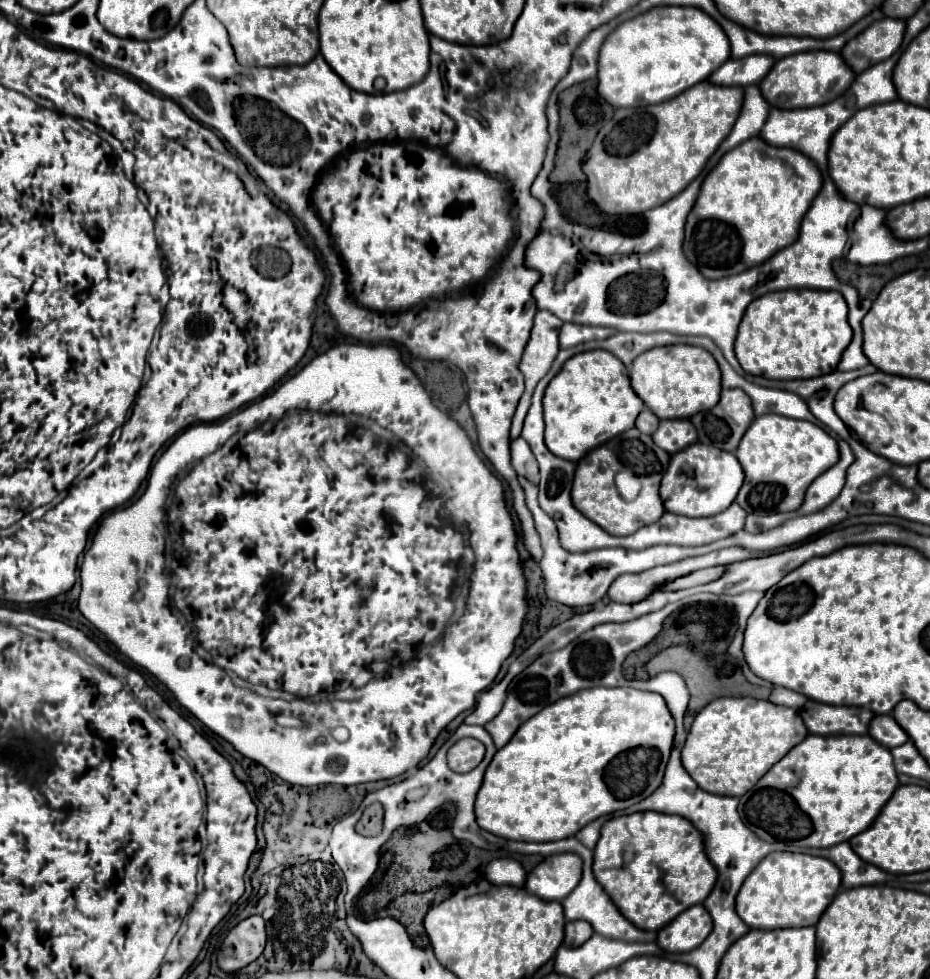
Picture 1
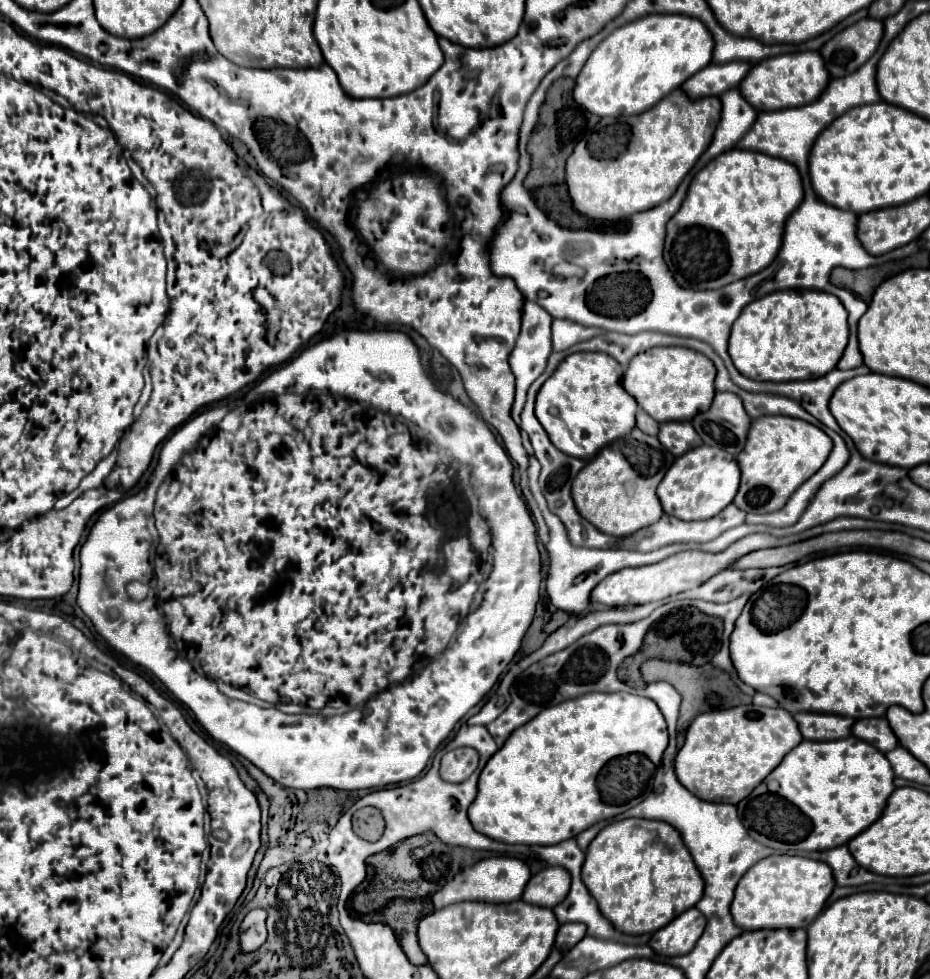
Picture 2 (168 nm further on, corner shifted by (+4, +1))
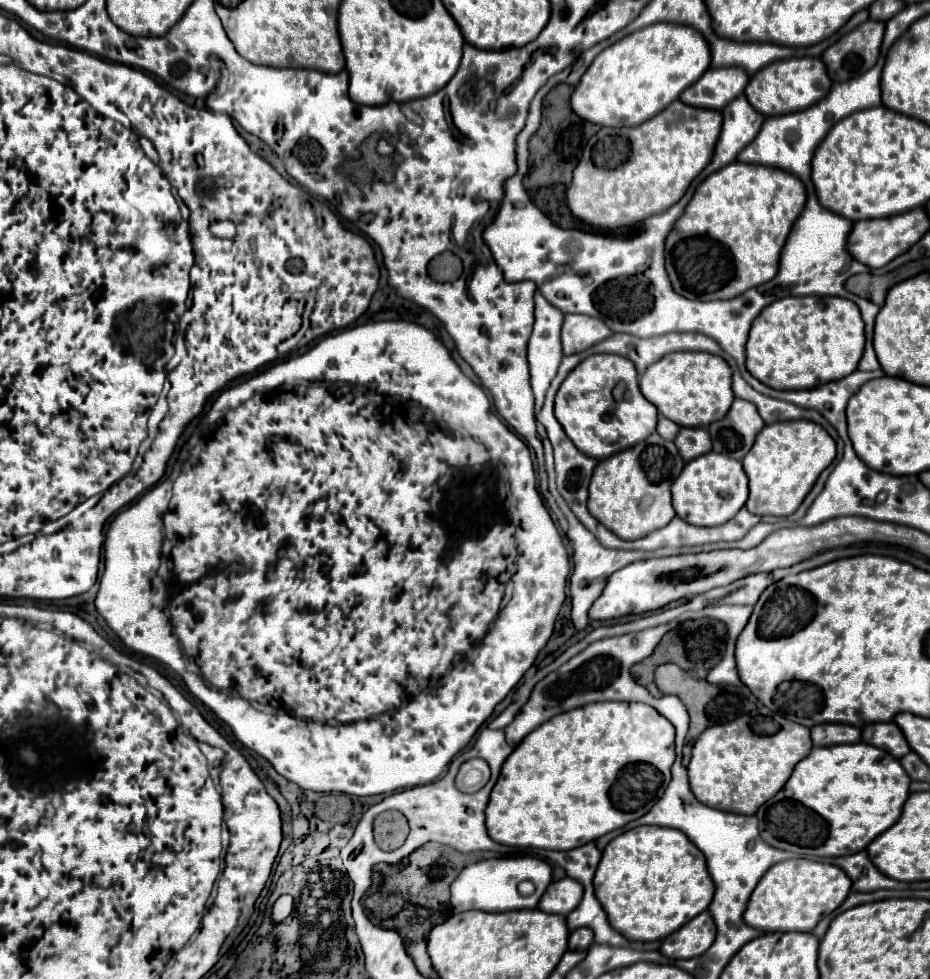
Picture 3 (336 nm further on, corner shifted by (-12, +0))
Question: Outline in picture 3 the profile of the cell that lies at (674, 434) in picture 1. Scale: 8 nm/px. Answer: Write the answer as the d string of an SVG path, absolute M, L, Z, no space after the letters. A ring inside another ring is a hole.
M680 428L680 434L674 438L674 442L684 462L690 462L712 450L712 440L706 428Z

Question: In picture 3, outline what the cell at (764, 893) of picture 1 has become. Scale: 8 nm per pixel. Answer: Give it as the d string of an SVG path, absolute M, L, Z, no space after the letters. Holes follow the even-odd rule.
M806 858L784 860L774 864L760 878L744 912L744 922L764 932L812 932L824 916L834 912L846 900L850 886L850 878L838 866Z

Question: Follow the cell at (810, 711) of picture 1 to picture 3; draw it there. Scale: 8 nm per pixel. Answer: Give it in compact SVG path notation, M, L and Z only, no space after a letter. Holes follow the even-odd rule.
M818 724L812 728L814 746L856 744L860 742L860 730L848 724Z

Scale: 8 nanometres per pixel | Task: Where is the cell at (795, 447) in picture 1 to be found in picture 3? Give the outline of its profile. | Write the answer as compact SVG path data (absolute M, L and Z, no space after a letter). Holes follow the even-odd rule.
M788 420L764 426L756 436L752 450L742 458L750 482L748 512L758 516L790 516L798 510L806 494L812 490L820 472L836 458L836 442L830 434L808 420Z

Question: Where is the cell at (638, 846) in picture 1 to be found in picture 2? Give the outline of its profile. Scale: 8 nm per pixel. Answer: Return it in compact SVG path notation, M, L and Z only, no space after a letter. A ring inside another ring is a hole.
M622 819L606 825L588 845L582 881L598 901L602 915L622 933L654 933L694 907L704 893L704 879L680 833L654 819Z

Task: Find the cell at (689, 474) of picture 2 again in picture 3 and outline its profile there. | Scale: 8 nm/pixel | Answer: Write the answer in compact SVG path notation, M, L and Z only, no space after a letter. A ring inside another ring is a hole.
M708 452L684 466L672 484L672 506L678 518L694 526L720 526L736 516L748 498L748 478L742 464L728 454Z

